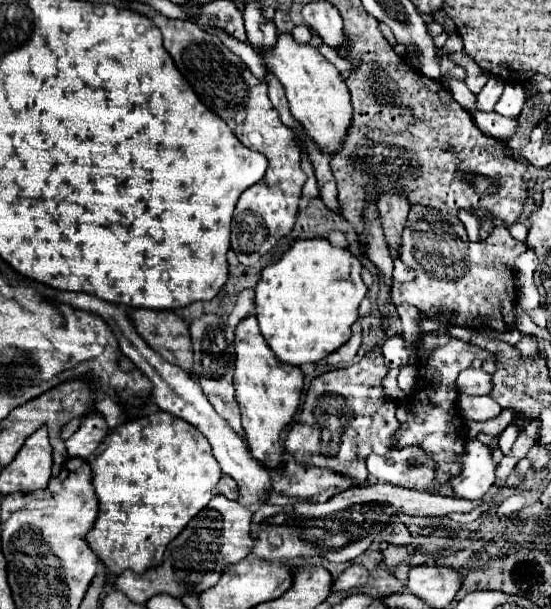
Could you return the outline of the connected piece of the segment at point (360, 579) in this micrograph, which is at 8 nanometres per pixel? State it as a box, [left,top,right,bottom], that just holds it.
[333,564,367,592]

